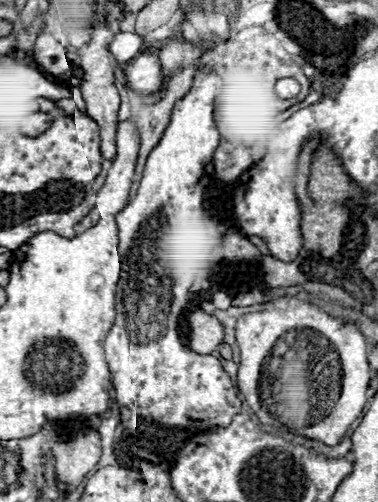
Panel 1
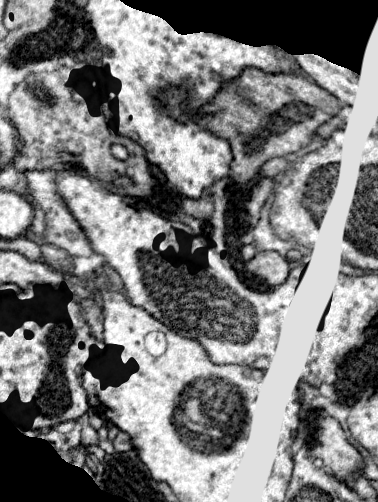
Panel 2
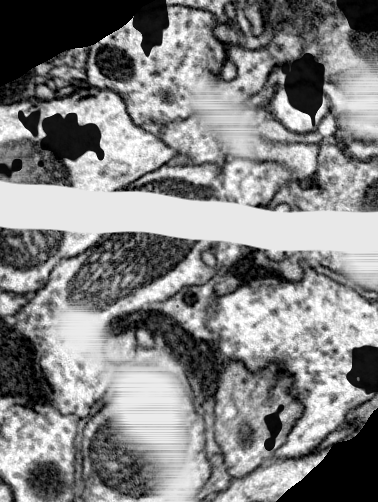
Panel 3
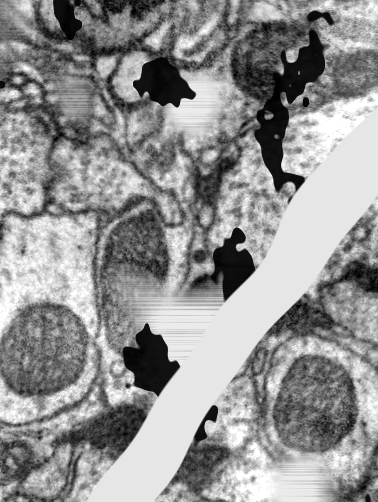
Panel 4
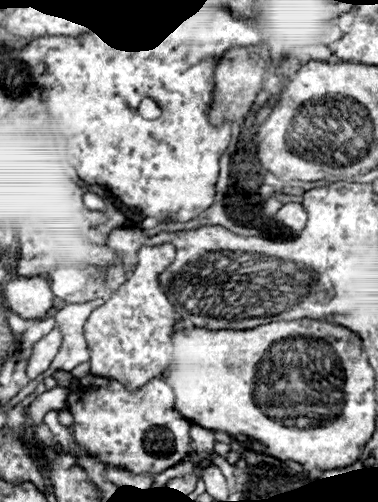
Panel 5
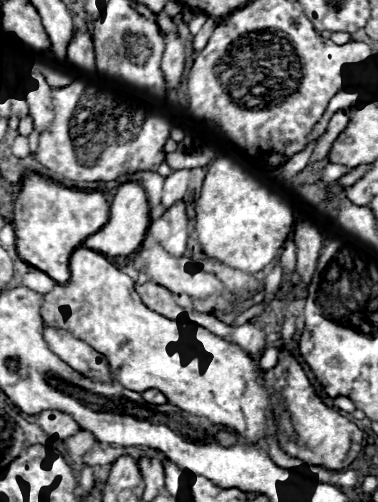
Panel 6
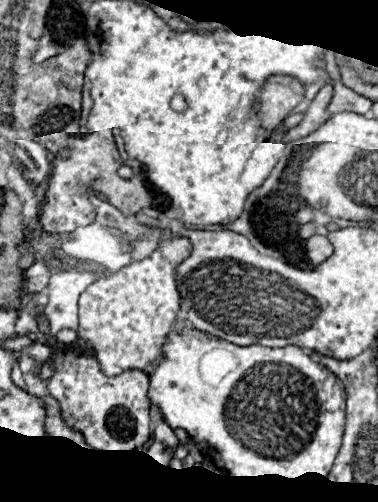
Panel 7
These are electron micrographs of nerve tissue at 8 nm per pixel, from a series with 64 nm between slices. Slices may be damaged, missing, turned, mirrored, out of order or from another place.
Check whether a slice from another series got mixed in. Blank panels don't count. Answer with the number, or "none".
6

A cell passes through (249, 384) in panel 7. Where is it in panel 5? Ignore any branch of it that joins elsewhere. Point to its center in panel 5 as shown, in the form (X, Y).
(287, 388)

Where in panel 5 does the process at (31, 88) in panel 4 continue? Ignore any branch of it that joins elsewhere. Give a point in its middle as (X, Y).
(58, 398)

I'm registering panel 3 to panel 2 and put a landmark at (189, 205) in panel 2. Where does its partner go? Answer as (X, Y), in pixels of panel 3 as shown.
(221, 292)

